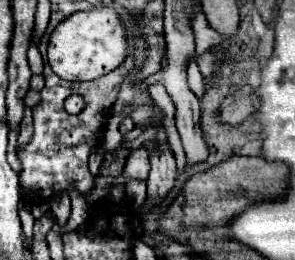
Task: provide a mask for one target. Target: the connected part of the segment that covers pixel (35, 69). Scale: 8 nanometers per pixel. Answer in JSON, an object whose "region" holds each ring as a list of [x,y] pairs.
{"region":[[[34,41],[30,43],[30,49],[28,49],[28,65],[34,75],[42,75],[42,55],[40,55],[38,45]]]}

